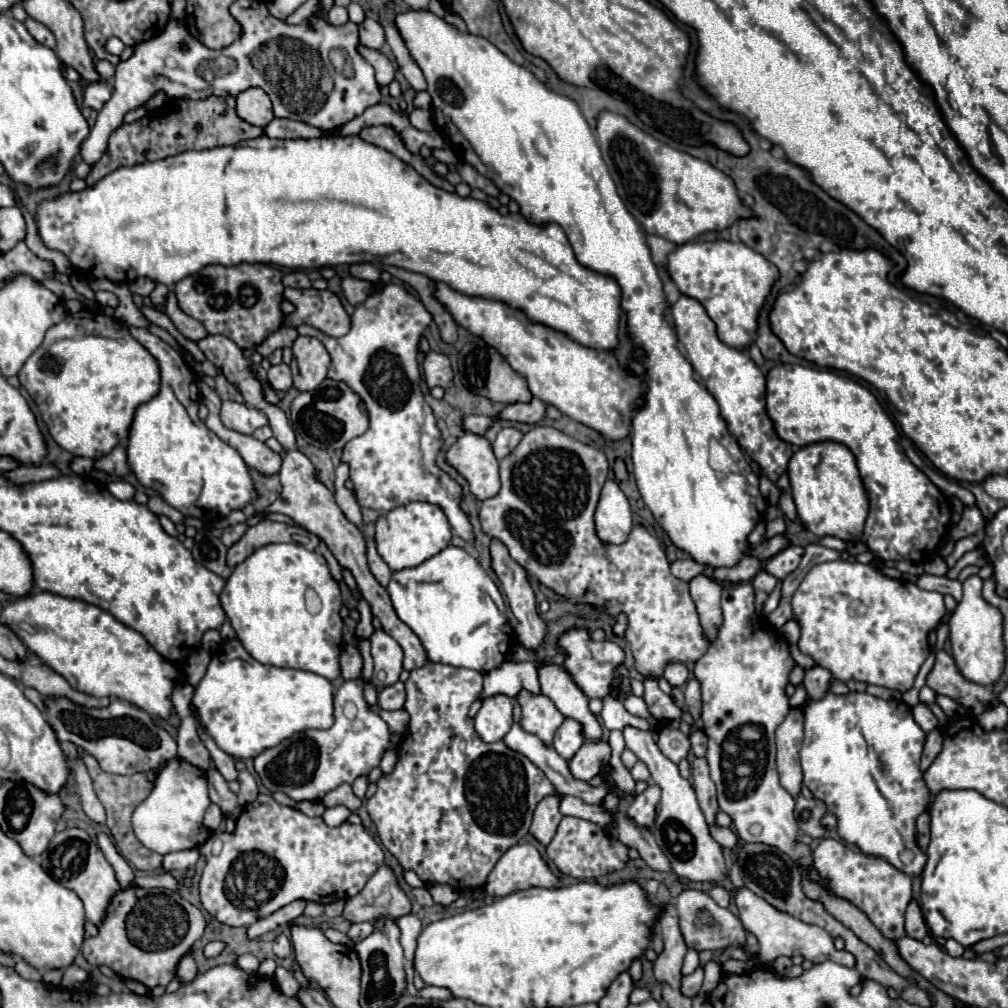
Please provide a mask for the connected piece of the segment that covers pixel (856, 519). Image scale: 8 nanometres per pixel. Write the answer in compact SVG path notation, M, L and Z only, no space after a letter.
M816 442L802 446L788 462L788 476L797 515L816 536L836 536L858 542L868 516L868 498L860 480L854 454L838 442Z

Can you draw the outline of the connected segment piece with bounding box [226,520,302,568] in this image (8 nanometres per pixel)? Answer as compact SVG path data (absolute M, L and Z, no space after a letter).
M262 520L260 524L248 528L248 532L228 550L226 564L234 568L242 560L246 560L256 548L272 544L272 542L292 542L292 532L302 532L300 528L292 528L288 524L272 522L272 520Z

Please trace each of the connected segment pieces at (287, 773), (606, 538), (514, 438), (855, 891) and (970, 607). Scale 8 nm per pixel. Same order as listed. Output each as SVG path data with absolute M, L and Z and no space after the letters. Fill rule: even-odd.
M362 678L346 680L334 692L334 724L326 730L304 730L284 740L282 744L268 748L254 758L254 770L260 776L262 784L270 792L284 792L292 800L312 800L320 802L330 790L340 784L352 784L356 776L368 774L382 760L384 750L390 744L390 732L386 722L374 714L364 700L364 682ZM346 704L356 706L356 716L348 718L344 708Z
M606 480L594 514L596 536L604 544L624 544L632 530L632 512L616 482Z
M504 428L504 430L500 430L498 436L496 436L496 440L492 442L494 456L496 456L498 460L506 458L506 456L518 446L520 438L522 438L522 432L518 432L518 430L514 430L514 428Z
M824 838L818 844L812 852L812 860L814 870L828 882L828 888L838 898L844 898L860 908L884 938L898 940L904 936L904 912L912 900L912 880L908 874L896 870L882 858L866 856L832 838Z
M970 576L964 582L964 596L958 602L956 610L952 612L948 626L950 626L952 656L962 676L982 686L994 684L1000 678L1004 670L1004 662L1006 662L1004 644L1002 644L1002 614L998 612L998 608L986 604L986 600L982 598L980 576Z

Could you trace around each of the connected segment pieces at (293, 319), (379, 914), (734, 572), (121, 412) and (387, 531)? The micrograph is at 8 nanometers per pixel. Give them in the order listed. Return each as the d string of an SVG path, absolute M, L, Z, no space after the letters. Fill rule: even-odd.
M286 288L284 298L296 306L296 312L286 316L288 326L310 324L328 336L344 336L350 330L350 316L330 290Z
M382 866L368 880L360 894L346 900L342 916L350 922L368 922L376 918L396 920L398 916L408 914L410 910L412 904L408 896L400 890L392 870L388 866Z
M745 555L731 568L717 568L714 570L713 579L720 583L737 584L749 581L757 575L761 561L752 556Z
M90 308L68 314L60 324L52 326L46 332L40 348L24 362L18 378L38 404L42 420L54 442L72 456L84 456L92 460L106 456L128 436L136 406L148 402L160 390L160 370L152 354L140 342L136 342L128 334L128 328L118 320Z
M408 502L398 506L376 520L376 548L384 562L396 572L422 564L424 560L442 552L452 538L452 528L448 524L442 508L428 502Z

